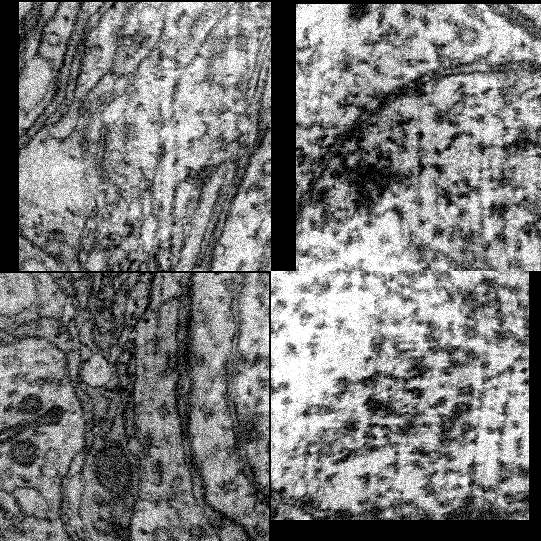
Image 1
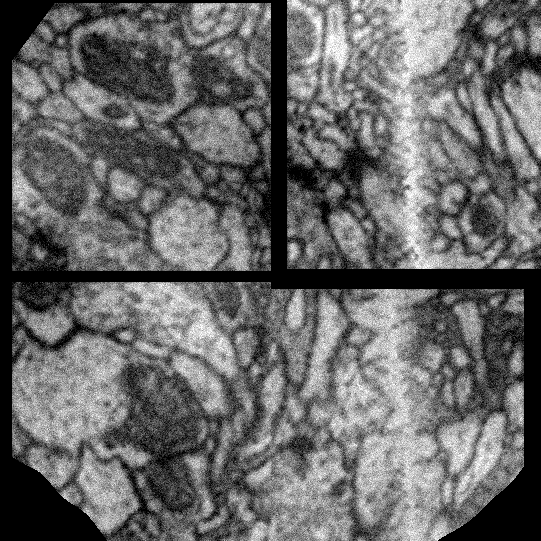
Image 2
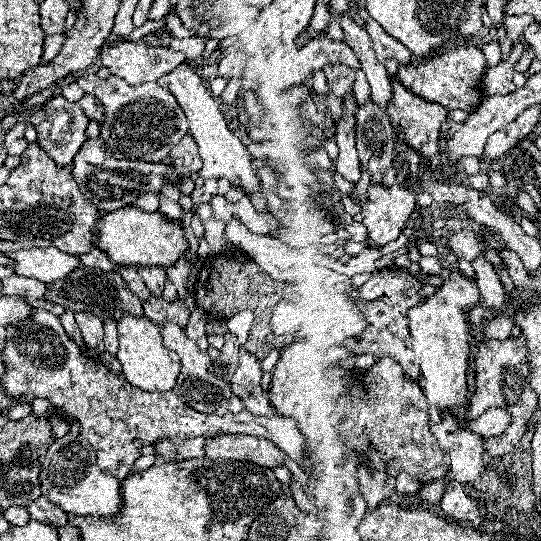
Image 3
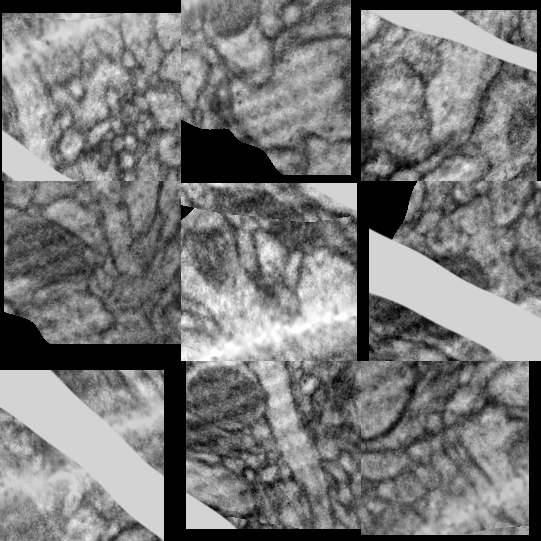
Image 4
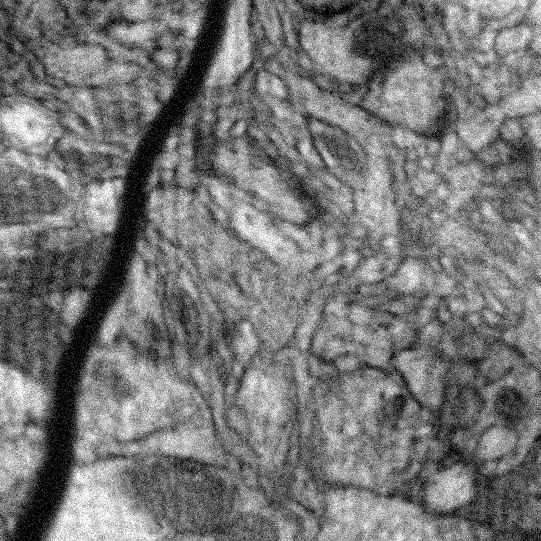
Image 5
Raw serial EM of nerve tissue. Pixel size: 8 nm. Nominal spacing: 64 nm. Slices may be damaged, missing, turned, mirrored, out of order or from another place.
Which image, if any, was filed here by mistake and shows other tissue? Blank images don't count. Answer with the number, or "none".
1

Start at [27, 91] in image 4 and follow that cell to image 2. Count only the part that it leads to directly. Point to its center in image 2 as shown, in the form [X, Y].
[332, 324]

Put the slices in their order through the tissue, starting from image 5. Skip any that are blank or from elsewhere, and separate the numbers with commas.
5, 2, 3, 4

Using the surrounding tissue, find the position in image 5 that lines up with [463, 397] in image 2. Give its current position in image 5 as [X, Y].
[519, 304]

